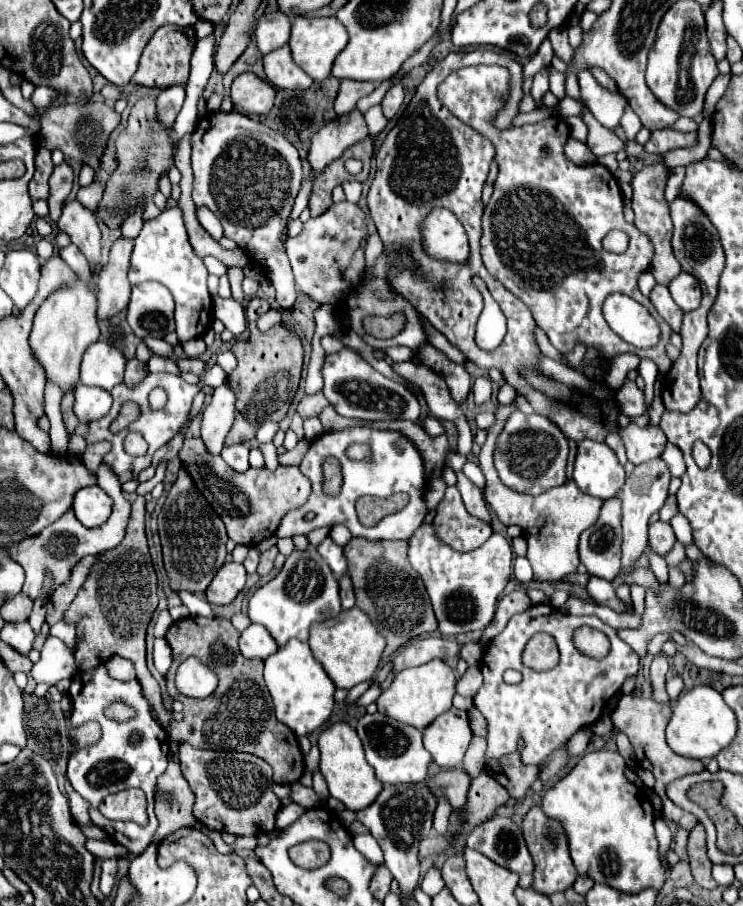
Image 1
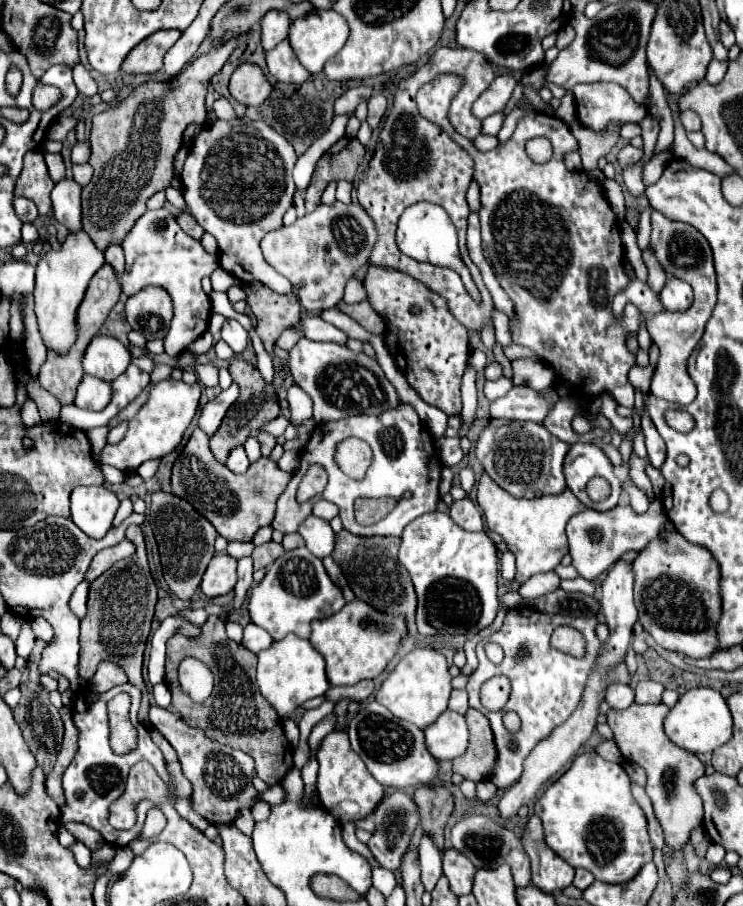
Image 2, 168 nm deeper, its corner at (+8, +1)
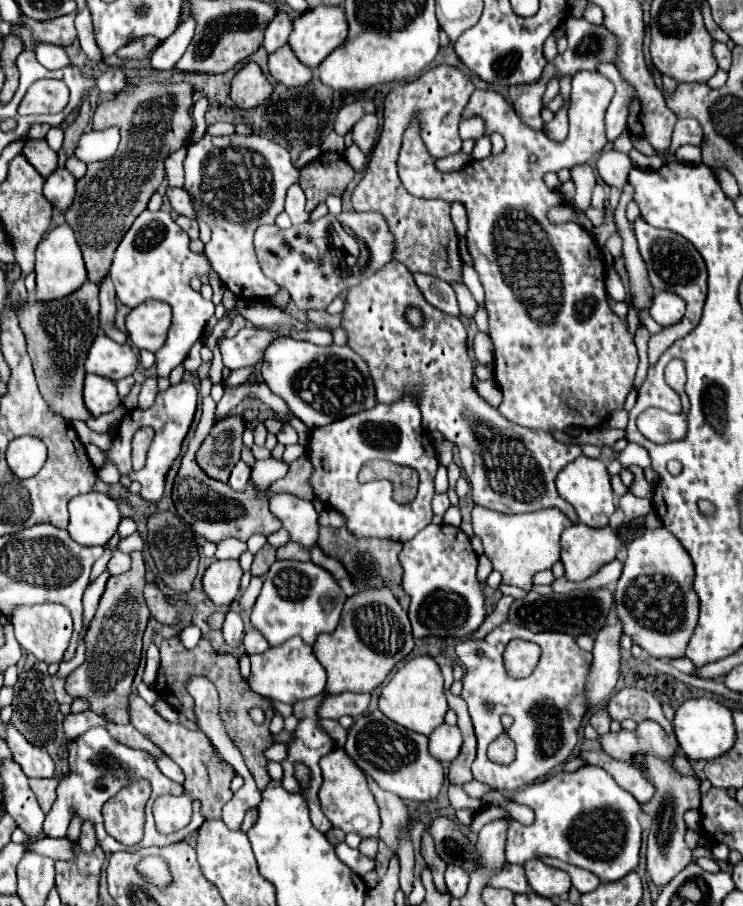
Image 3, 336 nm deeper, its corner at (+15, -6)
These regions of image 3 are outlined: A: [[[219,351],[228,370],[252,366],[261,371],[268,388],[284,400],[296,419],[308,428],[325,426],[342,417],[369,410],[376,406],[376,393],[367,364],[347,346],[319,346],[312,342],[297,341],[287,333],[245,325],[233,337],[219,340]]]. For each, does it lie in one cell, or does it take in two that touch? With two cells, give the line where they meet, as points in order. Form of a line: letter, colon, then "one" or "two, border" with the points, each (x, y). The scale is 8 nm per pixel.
A: two, border (280, 333), (264, 349), (257, 368)

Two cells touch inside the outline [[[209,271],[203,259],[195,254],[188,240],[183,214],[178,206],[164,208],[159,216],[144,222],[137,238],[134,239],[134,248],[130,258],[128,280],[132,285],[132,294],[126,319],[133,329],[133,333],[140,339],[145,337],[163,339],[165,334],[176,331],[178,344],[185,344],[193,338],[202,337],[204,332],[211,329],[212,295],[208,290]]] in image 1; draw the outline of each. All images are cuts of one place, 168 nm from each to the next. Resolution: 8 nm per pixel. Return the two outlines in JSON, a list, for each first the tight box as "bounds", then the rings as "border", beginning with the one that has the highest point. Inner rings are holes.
[{"bounds":[128,206,213,344],"border":[[[178,206],[164,208],[159,216],[144,222],[134,239],[128,280],[132,287],[144,282],[158,282],[171,292],[175,302],[173,319],[178,344],[202,337],[204,332],[211,329],[213,296],[208,290],[208,276],[209,271],[203,259],[195,254],[188,240],[183,214]]]},{"bounds":[126,282,176,339],"border":[[[144,282],[132,287],[126,319],[140,339],[163,339],[165,334],[176,329],[174,308],[173,295],[167,287],[158,282]]]}]

